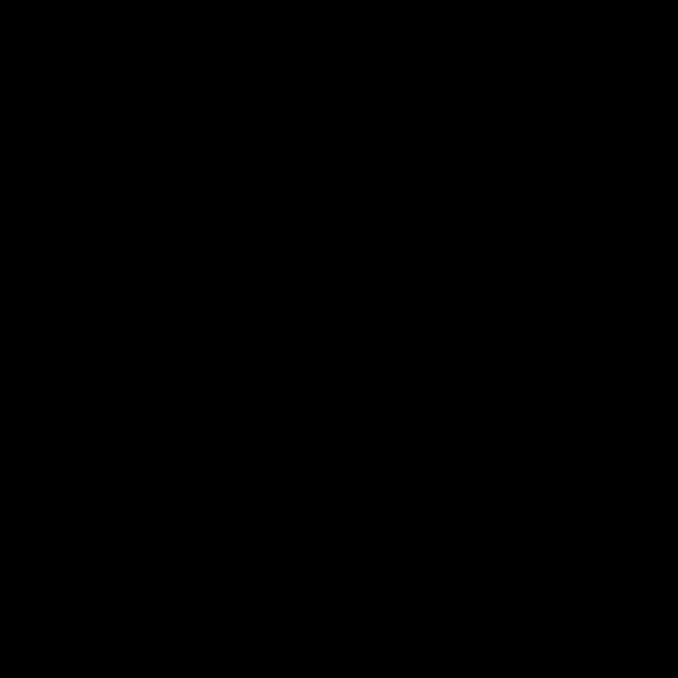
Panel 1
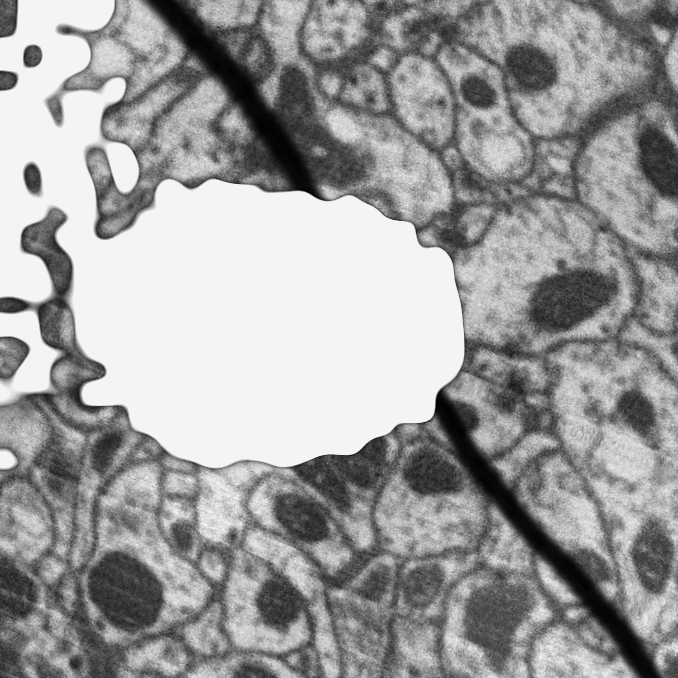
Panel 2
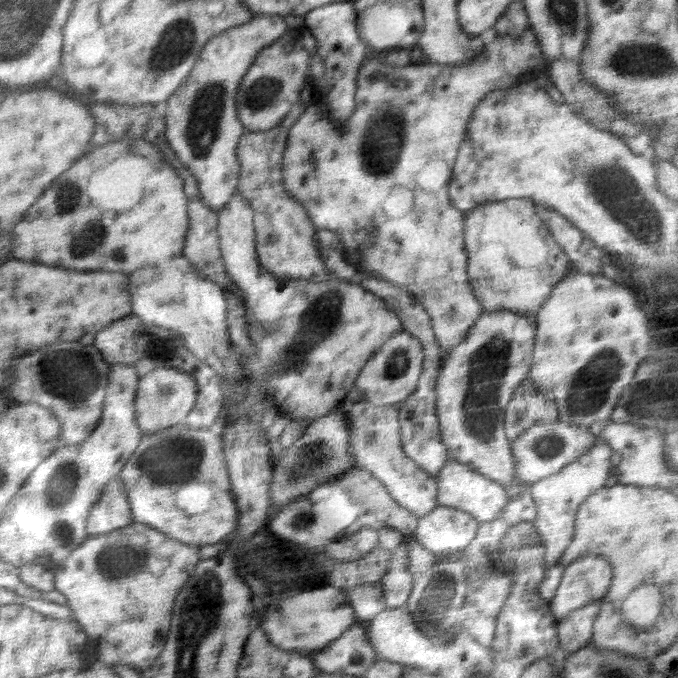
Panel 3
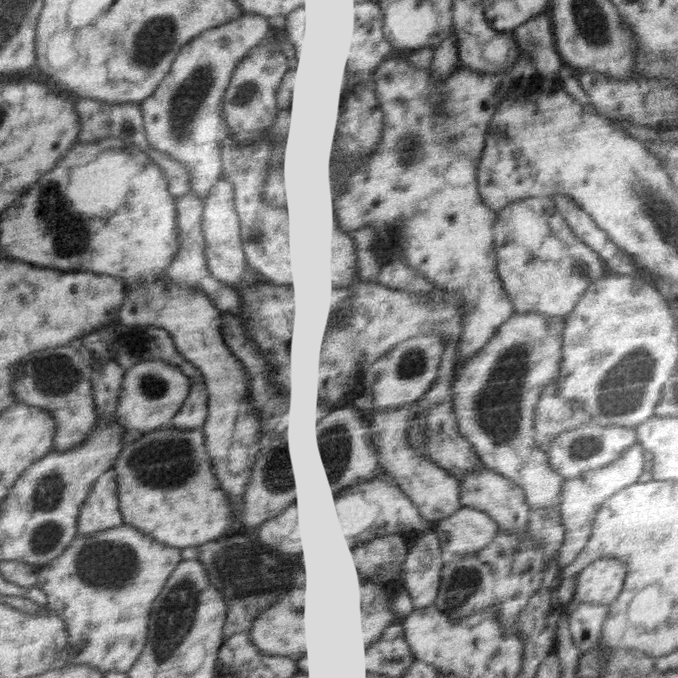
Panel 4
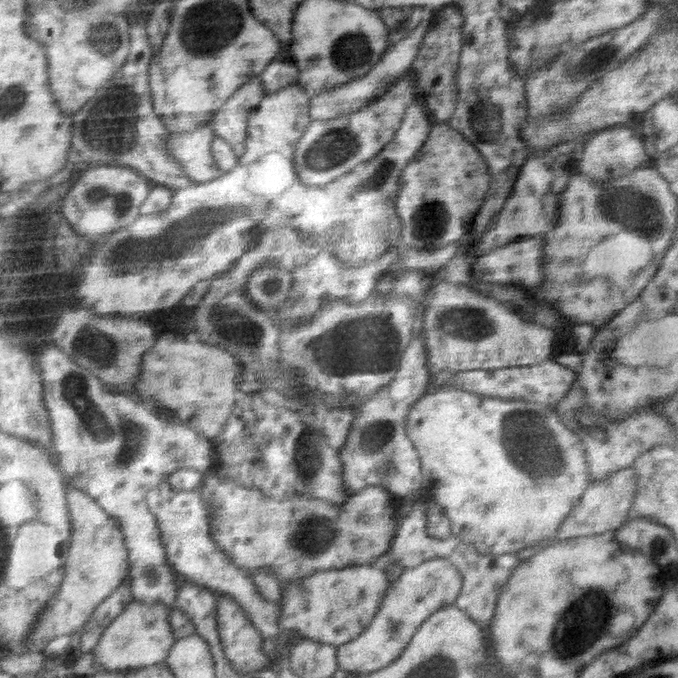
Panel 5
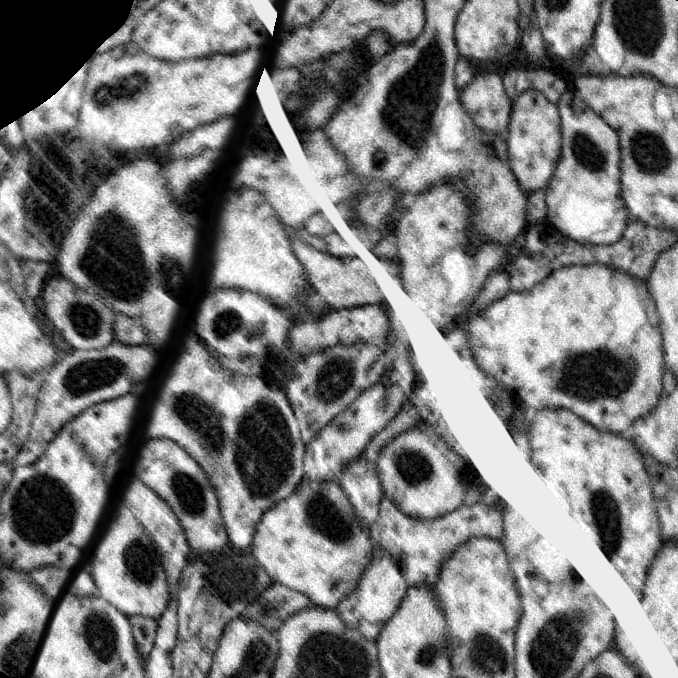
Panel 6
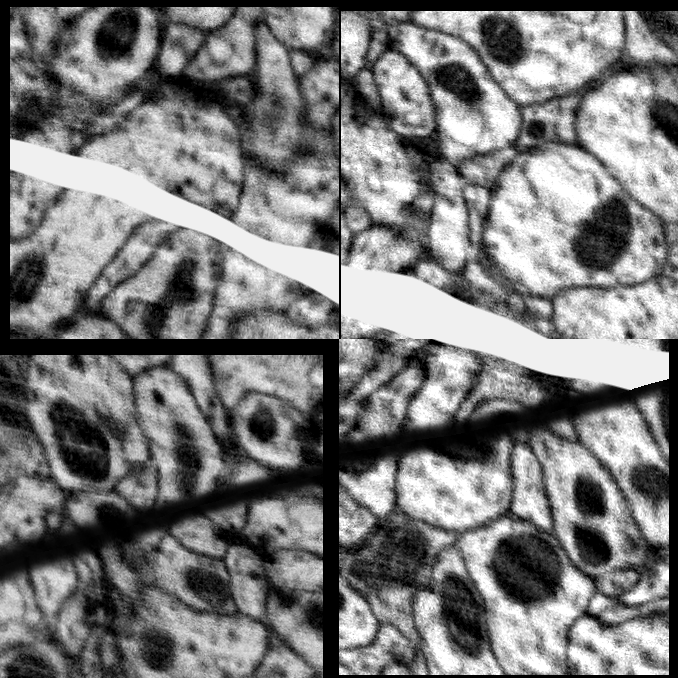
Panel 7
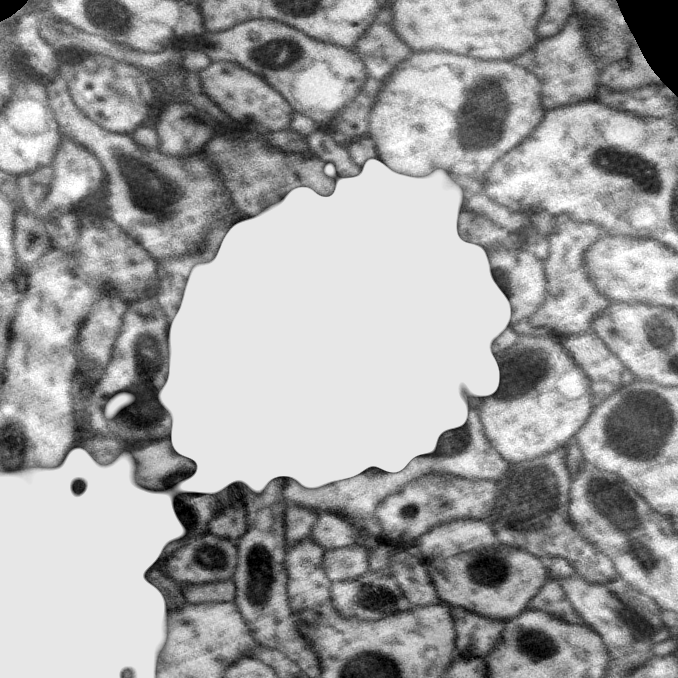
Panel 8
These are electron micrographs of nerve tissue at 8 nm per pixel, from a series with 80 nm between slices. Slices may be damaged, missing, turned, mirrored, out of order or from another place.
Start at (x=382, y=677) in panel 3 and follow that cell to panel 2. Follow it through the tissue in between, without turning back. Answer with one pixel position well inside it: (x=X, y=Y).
(x=168, y=658)

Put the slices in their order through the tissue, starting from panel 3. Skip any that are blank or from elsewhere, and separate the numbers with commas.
3, 4, 7, 8, 6, 2, 5

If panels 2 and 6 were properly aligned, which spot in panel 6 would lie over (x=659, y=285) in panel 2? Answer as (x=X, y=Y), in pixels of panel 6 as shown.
(x=668, y=398)

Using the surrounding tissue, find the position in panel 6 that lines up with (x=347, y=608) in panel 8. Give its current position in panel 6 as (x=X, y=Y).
(x=106, y=467)

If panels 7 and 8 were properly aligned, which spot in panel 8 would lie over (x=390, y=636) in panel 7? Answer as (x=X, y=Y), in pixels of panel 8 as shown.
(x=563, y=561)

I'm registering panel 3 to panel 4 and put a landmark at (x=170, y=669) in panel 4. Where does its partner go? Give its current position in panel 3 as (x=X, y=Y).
(x=193, y=668)

